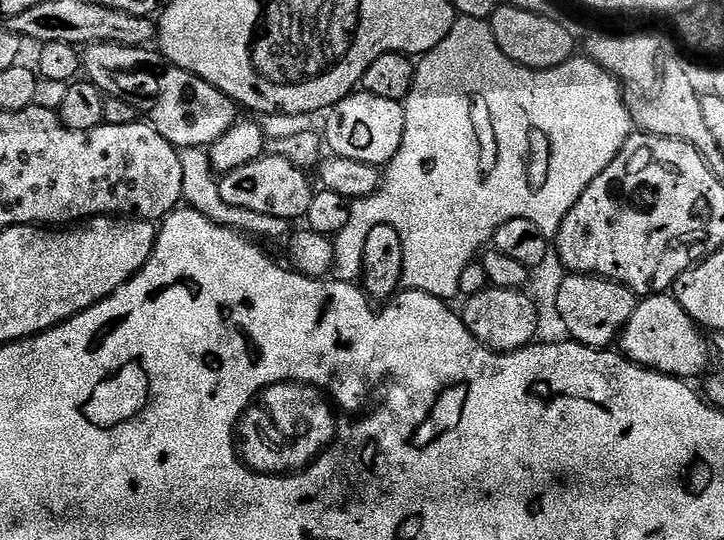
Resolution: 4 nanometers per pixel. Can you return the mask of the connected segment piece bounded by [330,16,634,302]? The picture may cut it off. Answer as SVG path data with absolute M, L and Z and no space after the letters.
M473 16L457 19L450 34L446 34L446 38L442 38L442 42L434 46L434 50L419 57L414 86L402 102L404 106L402 146L398 146L398 154L394 154L392 161L383 169L382 179L375 194L349 203L350 218L346 218L346 226L342 226L340 233L334 237L331 275L338 280L355 281L358 276L358 265L364 258L364 243L370 230L374 230L374 226L394 226L394 230L398 230L398 238L402 238L403 287L414 292L430 294L445 302L452 302L452 299L460 296L462 270L481 255L482 249L491 241L498 226L502 226L502 222L510 222L514 218L526 218L534 222L534 226L538 226L538 230L542 230L544 236L555 238L566 214L570 214L574 202L578 202L586 186L590 186L590 182L594 182L594 178L598 178L598 174L602 174L602 170L606 170L606 166L614 162L624 143L629 136L633 135L634 125L630 104L627 99L624 101L619 87L621 88L621 85L611 72L600 68L593 60L587 58L581 60L573 58L565 64L559 64L556 68L543 70L524 68L520 64L515 64L501 50L492 33L491 23L487 19L475 20Z

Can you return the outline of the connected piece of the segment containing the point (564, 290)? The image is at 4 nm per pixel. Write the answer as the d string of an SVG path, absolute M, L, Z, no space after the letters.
M568 274L558 289L558 310L566 322L569 337L577 344L601 350L617 343L626 322L630 322L630 314L634 314L637 303L636 293L631 292L625 284L601 276Z

